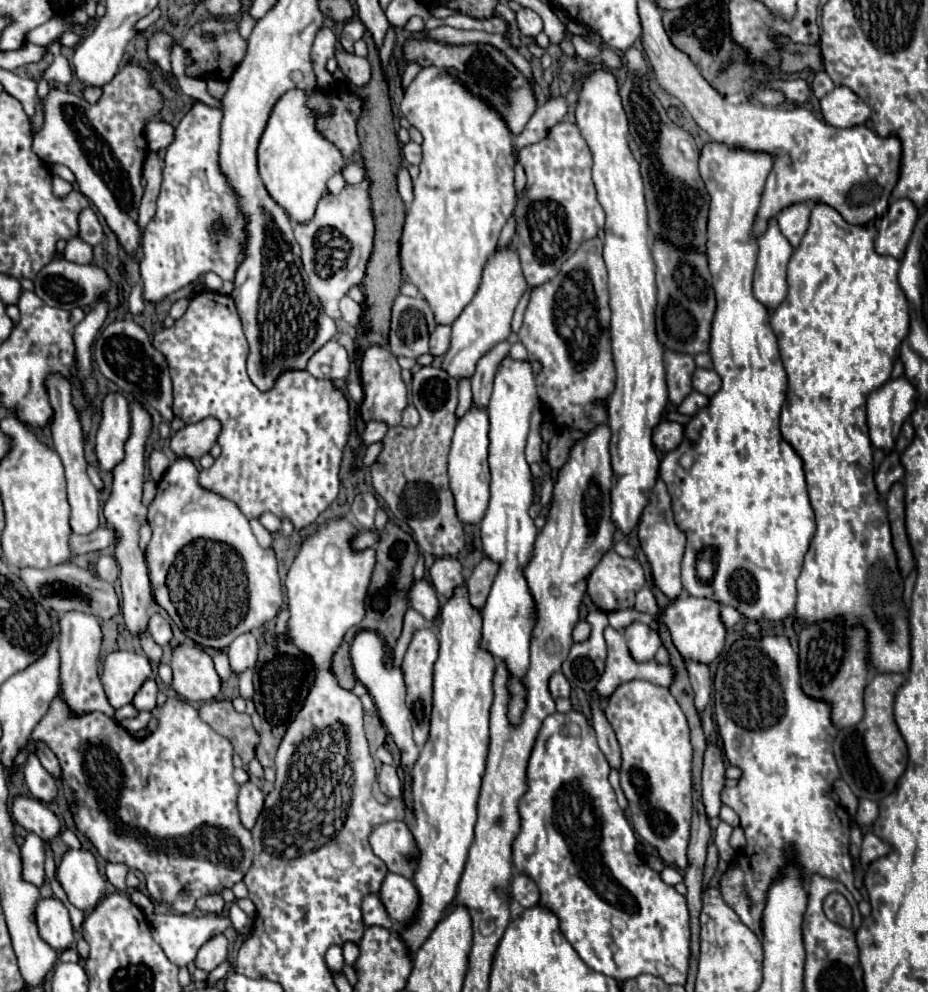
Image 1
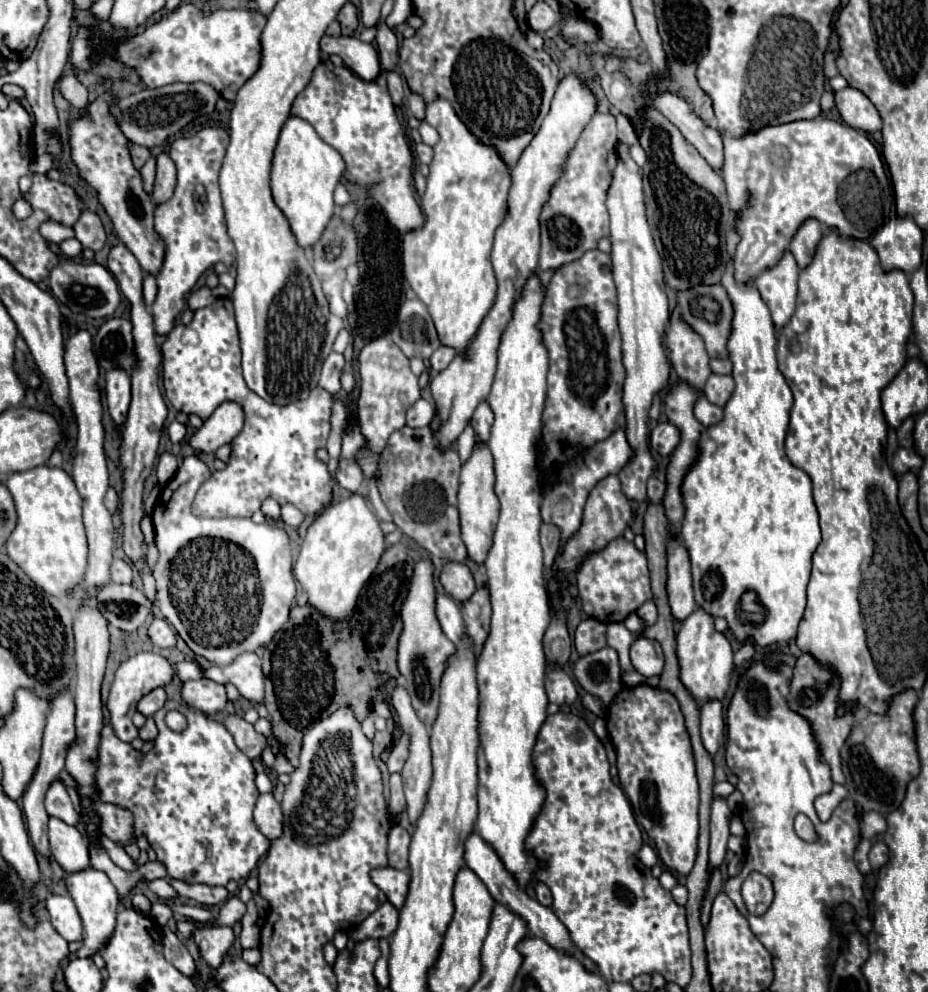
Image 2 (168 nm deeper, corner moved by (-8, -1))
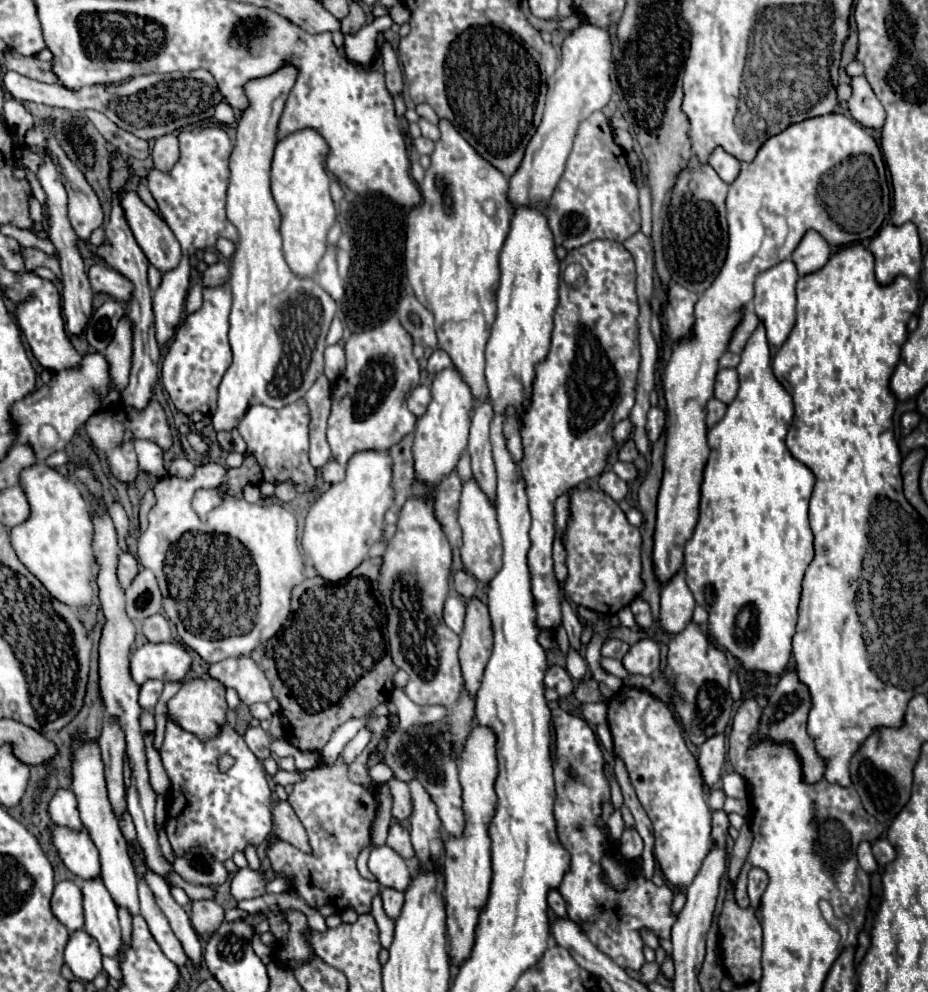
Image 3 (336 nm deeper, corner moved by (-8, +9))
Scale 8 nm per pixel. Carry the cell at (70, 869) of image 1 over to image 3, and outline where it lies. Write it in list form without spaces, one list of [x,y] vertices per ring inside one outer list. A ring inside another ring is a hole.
[[[100,878],[82,882],[86,932],[98,940],[102,956],[116,958],[120,952],[120,924],[116,904]]]

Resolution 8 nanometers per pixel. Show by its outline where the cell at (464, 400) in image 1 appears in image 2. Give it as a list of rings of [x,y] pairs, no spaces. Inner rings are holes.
[[[468,422],[468,424],[466,424],[466,428],[462,430],[462,434],[460,434],[460,436],[458,436],[458,440],[456,440],[456,450],[458,450],[458,456],[460,456],[460,460],[462,460],[462,462],[466,462],[466,460],[468,460],[468,456],[470,456],[472,448],[474,448],[474,442],[476,442],[476,434],[474,434],[472,424]]]

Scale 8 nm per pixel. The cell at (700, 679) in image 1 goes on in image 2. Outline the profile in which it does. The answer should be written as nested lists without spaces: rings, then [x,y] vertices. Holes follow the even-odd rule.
[[[702,702],[700,704],[700,732],[706,750],[714,756],[720,744],[724,742],[724,718],[722,718],[722,704],[720,702]]]

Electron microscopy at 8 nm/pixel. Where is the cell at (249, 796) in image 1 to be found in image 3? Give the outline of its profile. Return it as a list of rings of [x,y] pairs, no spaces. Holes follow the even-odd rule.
[[[288,802],[274,804],[274,834],[280,840],[290,842],[292,846],[300,848],[302,852],[312,852],[312,848],[308,844],[306,828],[300,824],[298,816],[294,814],[294,810]]]

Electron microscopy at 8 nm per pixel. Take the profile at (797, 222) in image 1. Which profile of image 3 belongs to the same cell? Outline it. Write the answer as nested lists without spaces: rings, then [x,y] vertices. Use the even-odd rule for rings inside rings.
[[[814,230],[806,232],[802,242],[798,244],[798,248],[792,254],[792,262],[796,264],[796,270],[800,276],[818,272],[820,268],[824,268],[824,264],[828,262],[832,250],[828,246],[828,242]]]

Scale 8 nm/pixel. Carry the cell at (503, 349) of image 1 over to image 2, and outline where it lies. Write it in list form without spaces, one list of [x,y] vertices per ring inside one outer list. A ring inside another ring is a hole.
[[[480,402],[480,406],[474,410],[472,414],[472,426],[476,430],[476,438],[478,440],[488,440],[490,436],[490,428],[492,428],[492,422],[494,422],[494,414],[492,414],[492,408],[488,406],[488,402]]]

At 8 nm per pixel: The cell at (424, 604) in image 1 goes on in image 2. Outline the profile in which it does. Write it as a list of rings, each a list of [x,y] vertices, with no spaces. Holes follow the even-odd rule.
[[[438,594],[436,596],[436,616],[438,616],[438,622],[444,630],[444,634],[456,644],[466,630],[458,604],[450,596]]]

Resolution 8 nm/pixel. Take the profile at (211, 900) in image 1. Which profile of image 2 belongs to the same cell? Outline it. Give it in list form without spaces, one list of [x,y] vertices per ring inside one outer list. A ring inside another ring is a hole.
[[[170,880],[170,884],[174,886],[174,890],[180,896],[192,898],[202,906],[218,906],[224,904],[228,900],[228,892],[222,886],[204,886],[204,884],[186,884],[182,880]]]

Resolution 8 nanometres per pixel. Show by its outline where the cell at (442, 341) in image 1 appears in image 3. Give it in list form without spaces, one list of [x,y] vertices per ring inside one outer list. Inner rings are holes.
[[[434,350],[434,354],[428,358],[428,366],[426,366],[426,370],[428,370],[430,374],[438,374],[440,370],[450,368],[450,366],[452,366],[450,356],[448,356],[446,352],[442,352],[442,350]]]

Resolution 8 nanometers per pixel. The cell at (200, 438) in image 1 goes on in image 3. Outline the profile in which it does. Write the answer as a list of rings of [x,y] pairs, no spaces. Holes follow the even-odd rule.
[[[284,66],[266,78],[246,84],[250,108],[244,110],[238,120],[226,202],[228,220],[240,232],[240,242],[230,266],[234,300],[228,340],[232,346],[232,364],[220,384],[218,410],[212,416],[214,430],[236,428],[254,398],[258,398],[258,404],[270,408],[282,408],[300,400],[324,370],[322,352],[326,348],[326,334],[336,312],[336,302],[316,280],[298,278],[288,268],[282,254],[280,212],[270,192],[276,128],[294,82],[296,68]]]

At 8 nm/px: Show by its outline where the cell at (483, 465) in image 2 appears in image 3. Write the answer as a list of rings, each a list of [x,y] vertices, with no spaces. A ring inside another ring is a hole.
[[[474,480],[464,482],[462,486],[462,498],[460,498],[460,526],[464,532],[464,544],[460,548],[464,570],[472,576],[476,576],[478,582],[488,584],[492,576],[496,574],[496,568],[500,568],[500,556],[502,556],[502,538],[500,528],[496,520],[496,510],[492,508],[486,494],[478,488]]]

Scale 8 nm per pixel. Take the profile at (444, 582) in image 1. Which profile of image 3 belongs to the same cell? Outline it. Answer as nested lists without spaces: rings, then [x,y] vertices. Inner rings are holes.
[[[462,570],[462,572],[458,572],[458,574],[454,576],[454,588],[456,588],[456,592],[458,592],[462,598],[470,600],[470,598],[474,596],[474,592],[476,592],[476,578]]]

